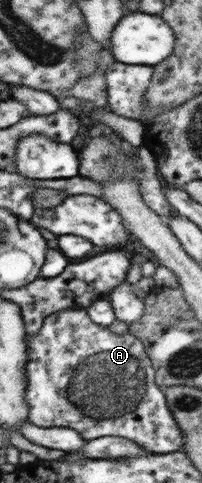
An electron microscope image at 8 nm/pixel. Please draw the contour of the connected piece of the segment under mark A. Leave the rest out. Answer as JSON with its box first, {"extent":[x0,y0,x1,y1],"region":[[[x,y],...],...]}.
{"extent":[26,309,184,454],"region":[[[64,309],[46,317],[42,328],[36,332],[36,335],[32,334],[30,336],[30,340],[27,340],[27,356],[28,388],[26,396],[28,408],[30,408],[30,411],[28,411],[28,420],[30,420],[31,425],[43,428],[68,427],[78,431],[85,440],[104,436],[120,436],[136,442],[136,444],[142,446],[148,453],[154,454],[167,454],[178,450],[182,451],[182,448],[184,448],[184,433],[180,431],[178,423],[176,423],[174,417],[172,417],[172,413],[170,413],[170,409],[168,409],[163,389],[156,384],[155,369],[153,368],[152,361],[150,361],[142,341],[130,333],[130,331],[118,335],[113,333],[108,326],[104,327],[94,323],[85,309]]]}

